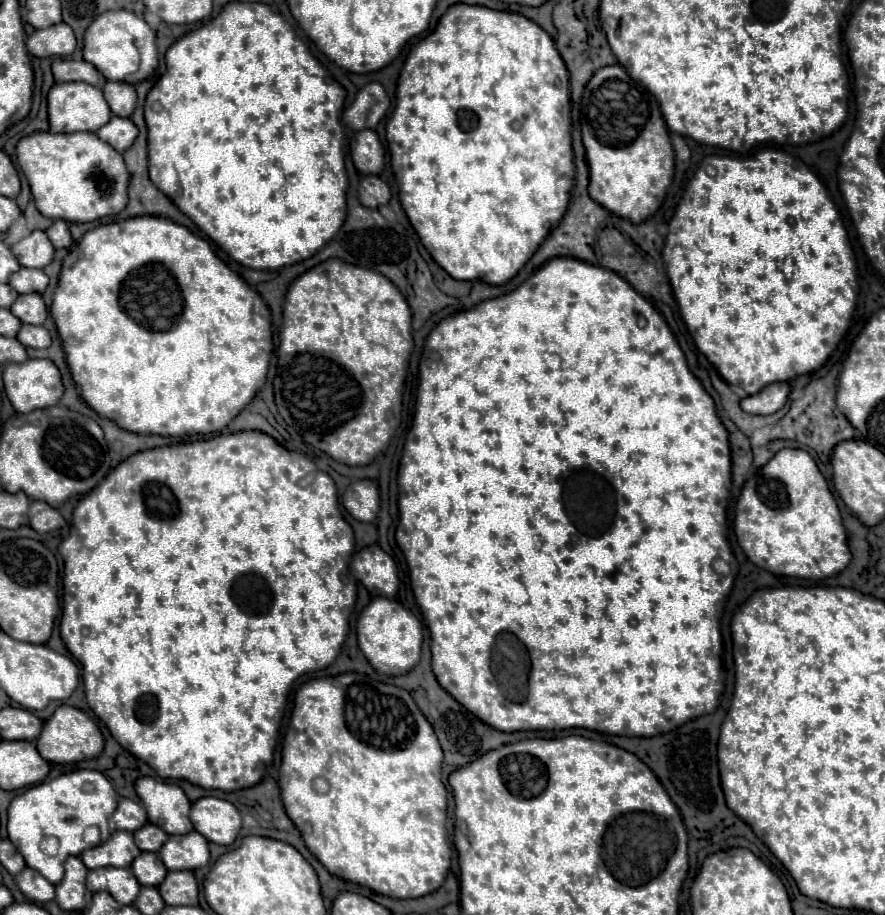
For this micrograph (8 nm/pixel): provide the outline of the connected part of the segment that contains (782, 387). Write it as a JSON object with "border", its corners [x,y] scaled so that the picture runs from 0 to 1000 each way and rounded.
{"border":[[[872,419],[863,423],[863,427],[841,434],[836,438],[836,445],[850,454],[870,454],[877,451],[888,440],[890,430],[893,430],[890,419]]]}

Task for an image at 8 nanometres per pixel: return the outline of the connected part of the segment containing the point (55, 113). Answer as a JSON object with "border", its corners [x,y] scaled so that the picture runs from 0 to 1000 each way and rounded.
{"border":[[[61,91],[54,102],[54,126],[59,145],[84,145],[84,143],[111,143],[124,132],[127,121],[118,113],[118,104],[111,95],[99,91]]]}

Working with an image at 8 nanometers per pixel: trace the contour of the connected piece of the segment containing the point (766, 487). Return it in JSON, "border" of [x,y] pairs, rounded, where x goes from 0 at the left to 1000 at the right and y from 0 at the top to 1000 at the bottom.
{"border":[[[881,491],[863,510],[847,517],[832,550],[829,580],[845,611],[875,628],[933,633],[958,620],[963,609],[947,552],[908,491]]]}

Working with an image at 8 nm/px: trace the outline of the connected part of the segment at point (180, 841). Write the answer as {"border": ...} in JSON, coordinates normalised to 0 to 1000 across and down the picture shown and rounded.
{"border":[[[217,908],[212,913],[192,913],[179,934],[190,948],[190,952],[217,952],[231,948],[237,941],[235,919],[224,908]]]}

